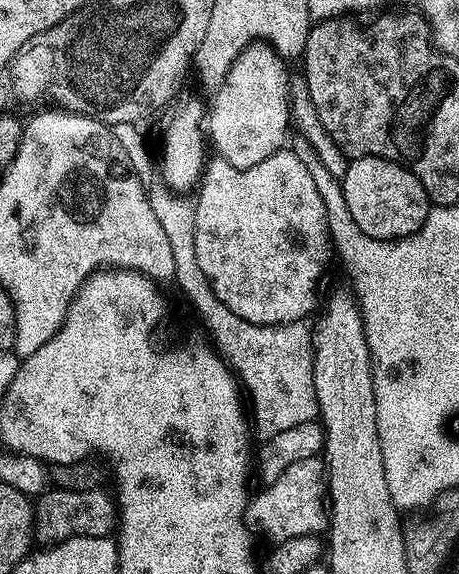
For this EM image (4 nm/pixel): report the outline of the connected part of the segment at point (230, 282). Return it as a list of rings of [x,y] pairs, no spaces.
[[[282,149],[273,156],[260,161],[249,169],[237,169],[227,160],[220,157],[213,157],[208,160],[201,176],[199,190],[195,198],[195,257],[199,261],[199,269],[207,277],[215,297],[231,309],[243,321],[251,321],[260,327],[277,327],[280,323],[294,323],[300,319],[308,320],[314,314],[313,306],[317,303],[317,286],[321,283],[321,274],[325,271],[325,261],[331,251],[331,238],[329,226],[325,224],[325,206],[323,197],[319,197],[319,189],[315,189],[315,181],[311,181],[311,173],[307,173],[307,165],[299,161],[296,150]]]

